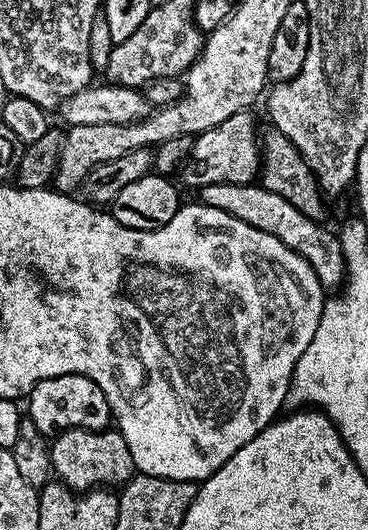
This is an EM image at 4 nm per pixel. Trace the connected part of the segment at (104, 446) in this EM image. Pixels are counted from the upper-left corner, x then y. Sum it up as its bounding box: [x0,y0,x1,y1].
[49,429,135,493]

